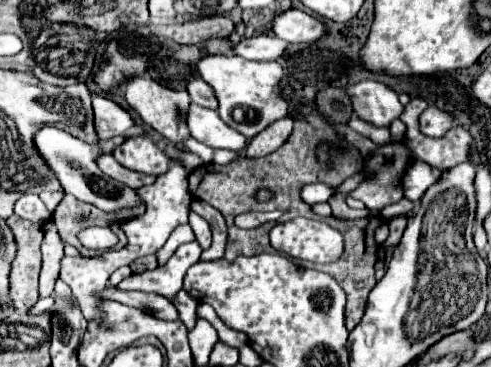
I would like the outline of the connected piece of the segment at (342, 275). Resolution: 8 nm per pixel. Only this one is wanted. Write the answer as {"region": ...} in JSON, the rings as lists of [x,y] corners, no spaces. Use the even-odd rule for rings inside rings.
{"region":[[[334,216],[330,218],[324,218],[332,228],[336,228],[338,232],[344,234],[344,242],[346,242],[346,250],[344,250],[344,256],[328,266],[328,272],[330,276],[334,276],[338,280],[338,284],[342,286],[342,290],[346,292],[348,296],[348,306],[346,306],[346,328],[352,330],[362,314],[364,314],[364,306],[366,306],[366,298],[370,294],[370,290],[374,288],[376,284],[376,278],[374,278],[374,262],[376,262],[376,254],[378,254],[378,244],[374,240],[374,230],[380,226],[380,224],[386,224],[390,220],[384,220],[384,218],[372,218],[372,220],[356,220],[356,222],[350,222],[350,220],[336,220]],[[372,224],[372,230],[368,228]]]}

